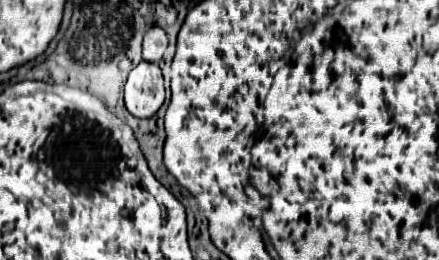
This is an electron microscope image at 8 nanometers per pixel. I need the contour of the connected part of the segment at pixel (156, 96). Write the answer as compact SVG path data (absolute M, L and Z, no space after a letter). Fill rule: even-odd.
M140 62L128 76L126 108L136 118L150 118L164 102L164 78L158 64Z

